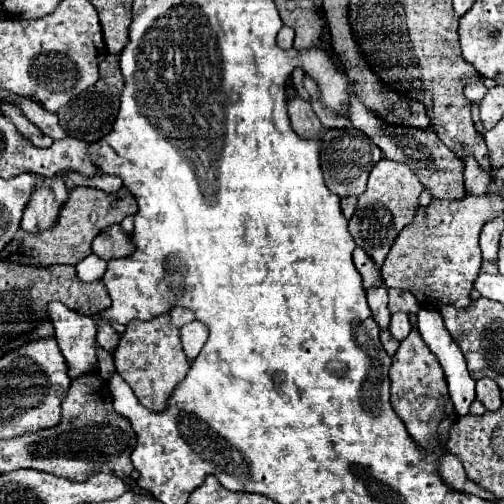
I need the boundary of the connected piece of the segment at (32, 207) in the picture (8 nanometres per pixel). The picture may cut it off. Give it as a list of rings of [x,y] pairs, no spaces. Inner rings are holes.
[[[60,177],[38,179],[40,185],[36,185],[36,191],[32,193],[20,225],[26,233],[40,233],[44,229],[52,229],[52,225],[56,225],[56,215],[60,215],[64,199],[68,199],[68,189]]]

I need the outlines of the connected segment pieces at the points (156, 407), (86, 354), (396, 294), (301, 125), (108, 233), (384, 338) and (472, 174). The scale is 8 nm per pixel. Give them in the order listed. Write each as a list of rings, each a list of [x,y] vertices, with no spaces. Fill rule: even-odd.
[[[160,315],[152,321],[134,321],[126,325],[126,333],[114,351],[114,365],[144,407],[150,411],[164,411],[174,387],[188,373],[190,361],[180,345],[180,329],[170,323],[170,315]]]
[[[54,301],[48,305],[52,325],[56,329],[56,341],[68,363],[70,379],[90,375],[96,369],[96,319],[80,315]]]
[[[388,289],[390,301],[388,301],[388,309],[390,313],[418,313],[420,305],[416,301],[416,297],[408,291],[400,291],[400,289]]]
[[[294,95],[288,101],[288,115],[290,115],[290,123],[292,129],[302,137],[302,139],[318,139],[320,131],[322,131],[322,123],[316,117],[316,113],[312,111],[310,103],[304,101],[302,97]]]
[[[112,225],[92,241],[92,253],[104,261],[126,257],[132,253],[132,249],[134,247],[130,243],[130,237],[120,229],[120,225]]]
[[[382,329],[382,331],[380,331],[380,341],[382,341],[384,351],[386,351],[390,357],[396,353],[396,349],[398,349],[398,345],[400,345],[400,343],[390,335],[388,329]]]
[[[468,157],[466,161],[466,171],[464,171],[464,185],[466,185],[466,191],[468,193],[474,193],[474,195],[480,195],[486,191],[488,183],[490,183],[490,173],[488,171],[482,171],[476,163],[474,157]]]

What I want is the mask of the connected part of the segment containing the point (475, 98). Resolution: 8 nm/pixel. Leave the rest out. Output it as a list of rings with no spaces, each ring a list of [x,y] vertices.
[[[480,79],[480,81],[476,81],[476,83],[466,85],[464,95],[466,95],[466,99],[468,99],[468,101],[472,101],[472,103],[480,103],[480,99],[484,99],[486,91],[488,91],[488,89],[484,87],[484,83],[482,83],[482,79]]]

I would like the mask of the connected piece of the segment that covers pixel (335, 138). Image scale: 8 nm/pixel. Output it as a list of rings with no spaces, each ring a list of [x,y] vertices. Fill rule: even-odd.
[[[344,127],[344,129],[328,129],[322,135],[322,145],[320,145],[320,165],[324,171],[324,181],[326,187],[336,193],[338,197],[358,197],[360,193],[366,191],[366,181],[372,171],[372,167],[382,159],[382,151],[378,145],[374,145],[362,131],[354,127]]]

